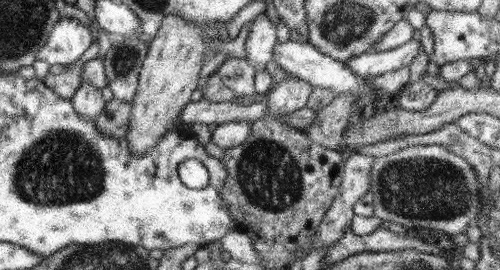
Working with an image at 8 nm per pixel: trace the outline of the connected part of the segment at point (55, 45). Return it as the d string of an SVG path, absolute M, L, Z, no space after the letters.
M63 17L60 22L55 24L52 34L49 36L49 40L47 40L47 44L39 50L39 54L35 56L35 60L44 60L50 66L54 64L73 64L73 62L77 62L85 54L92 43L91 28L73 18Z

